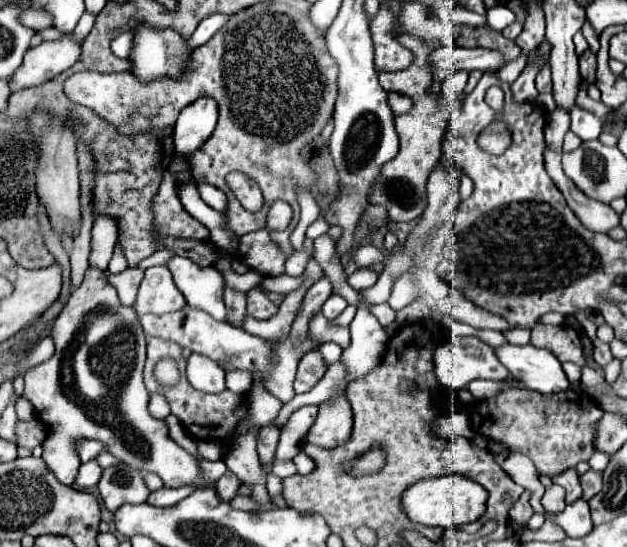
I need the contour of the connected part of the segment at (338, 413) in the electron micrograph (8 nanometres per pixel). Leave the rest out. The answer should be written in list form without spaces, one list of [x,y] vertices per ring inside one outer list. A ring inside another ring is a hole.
[[[342,395],[338,397],[338,401],[326,401],[320,405],[318,417],[310,427],[306,441],[330,449],[346,443],[350,431],[352,431],[352,409],[348,399]]]

